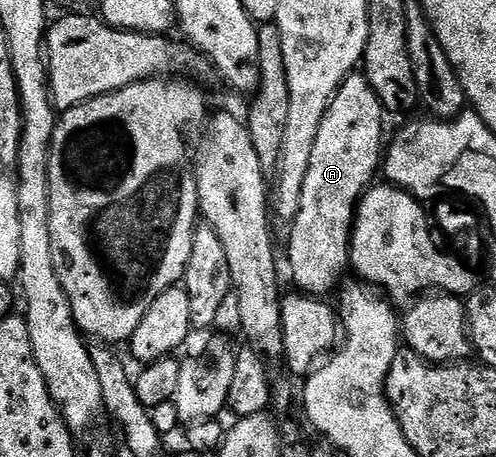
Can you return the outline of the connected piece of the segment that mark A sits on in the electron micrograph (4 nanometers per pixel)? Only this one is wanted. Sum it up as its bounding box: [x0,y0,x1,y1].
[286,72,384,296]

